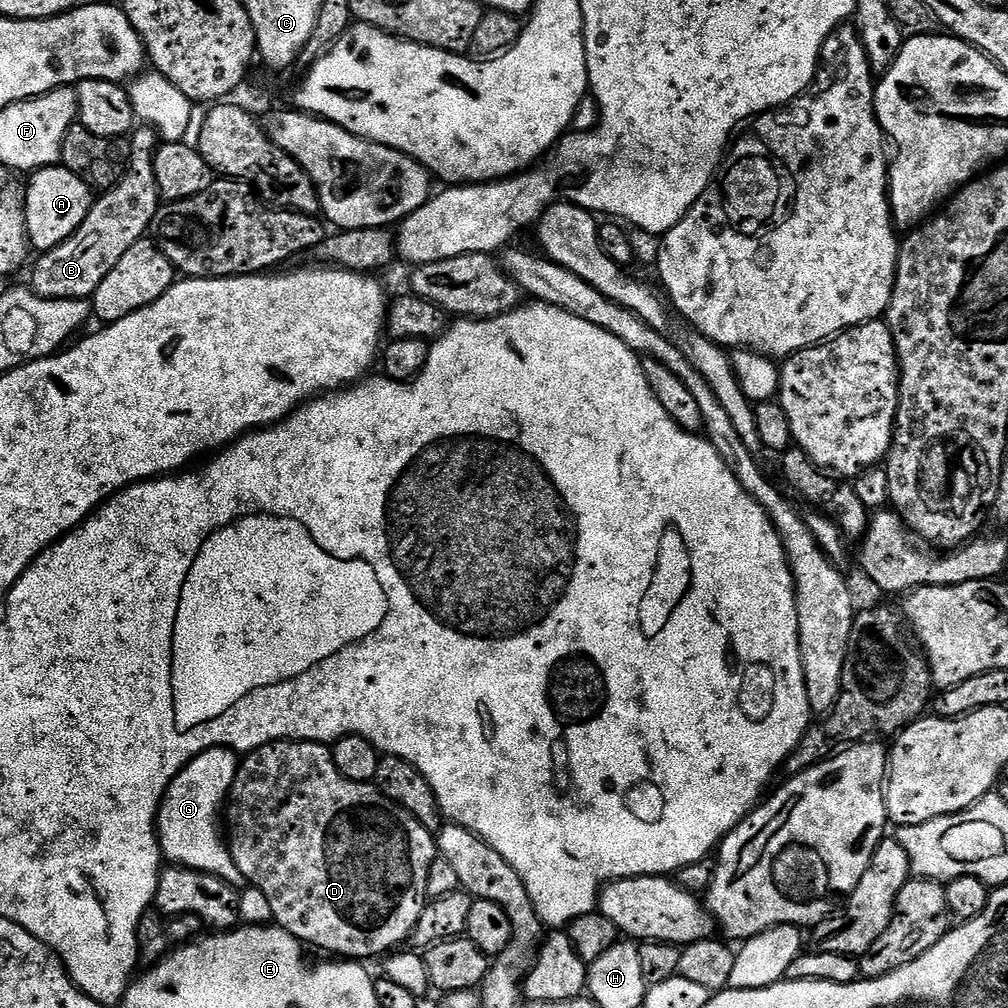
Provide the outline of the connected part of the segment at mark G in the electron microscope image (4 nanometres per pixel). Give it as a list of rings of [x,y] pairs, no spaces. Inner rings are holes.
[[[211,748],[195,756],[170,782],[156,818],[160,851],[169,865],[214,874],[228,884],[245,883],[244,875],[234,866],[221,821],[216,821],[216,811],[225,807],[240,762],[241,757],[230,748]]]

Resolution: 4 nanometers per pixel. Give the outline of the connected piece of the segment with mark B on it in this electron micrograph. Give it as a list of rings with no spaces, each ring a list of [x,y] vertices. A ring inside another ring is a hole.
[[[137,127],[131,133],[130,143],[132,149],[128,166],[116,187],[107,189],[101,195],[104,197],[101,200],[99,197],[93,203],[90,214],[86,214],[86,222],[78,226],[69,240],[43,253],[40,261],[31,265],[30,287],[44,300],[82,300],[92,297],[102,278],[106,278],[106,274],[118,266],[122,254],[126,254],[134,242],[149,235],[148,227],[151,224],[153,227],[162,207],[158,182],[154,178],[154,158],[158,147],[156,129]]]

